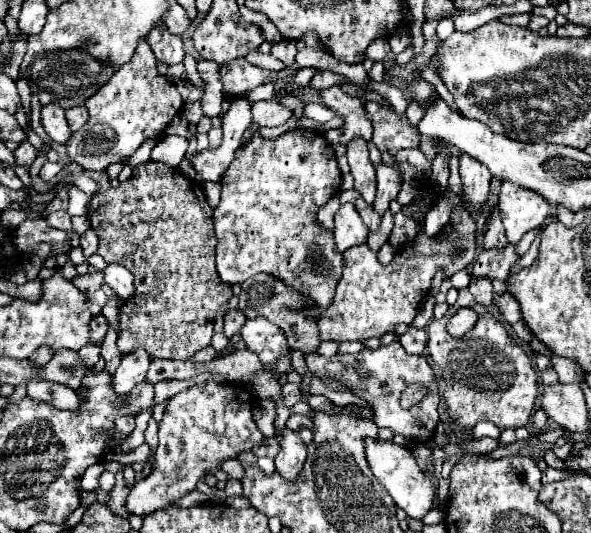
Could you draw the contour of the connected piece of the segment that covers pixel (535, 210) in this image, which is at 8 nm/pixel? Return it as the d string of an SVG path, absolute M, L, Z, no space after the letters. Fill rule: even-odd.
M502 182L498 196L500 216L506 228L508 242L518 242L530 228L542 226L550 214L550 204L534 190L522 190L510 182Z

